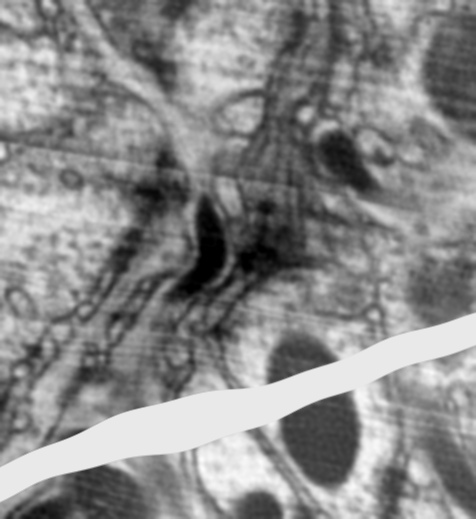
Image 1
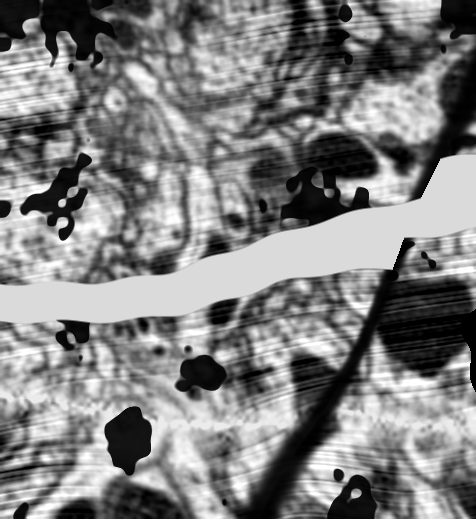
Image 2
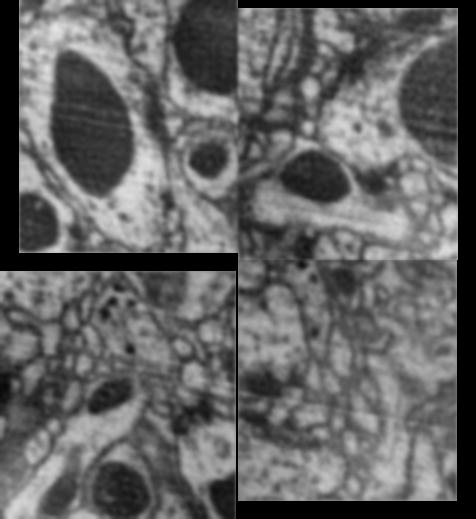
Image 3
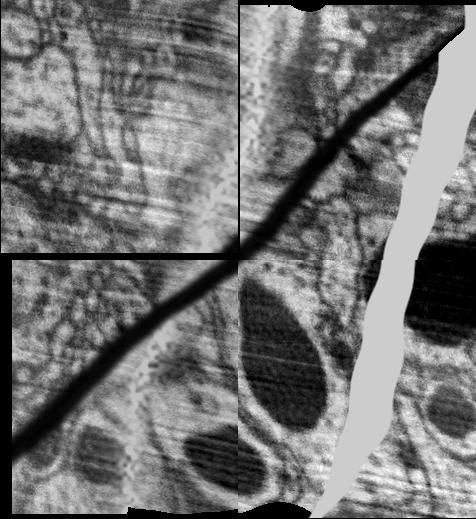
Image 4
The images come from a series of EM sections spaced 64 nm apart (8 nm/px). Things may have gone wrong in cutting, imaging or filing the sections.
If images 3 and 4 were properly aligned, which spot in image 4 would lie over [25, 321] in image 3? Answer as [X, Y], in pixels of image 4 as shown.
[30, 325]

